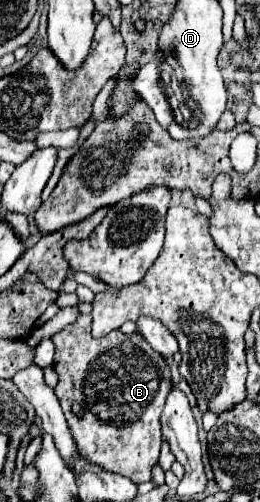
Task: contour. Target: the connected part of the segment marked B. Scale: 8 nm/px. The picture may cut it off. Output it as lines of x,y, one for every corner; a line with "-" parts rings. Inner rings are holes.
80,313
74,323
52,335
56,345
54,371
58,373
54,393
82,456
136,484
150,481
150,469
160,455
160,413
172,387
170,369
164,357
160,357
144,337
138,337
138,333
124,335
122,331
112,331
106,335
106,341
94,339
90,323
92,317
-
72,401
84,405
84,419
72,417

